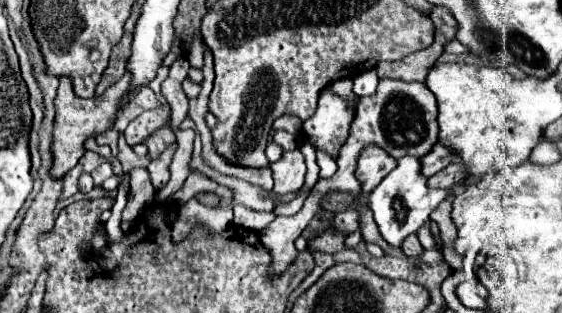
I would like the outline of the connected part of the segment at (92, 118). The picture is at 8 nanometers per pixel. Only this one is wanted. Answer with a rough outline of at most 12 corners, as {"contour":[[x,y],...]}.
{"contour":[[131,71],[101,97],[81,99],[63,75],[57,89],[53,177],[85,155],[109,131]]}

